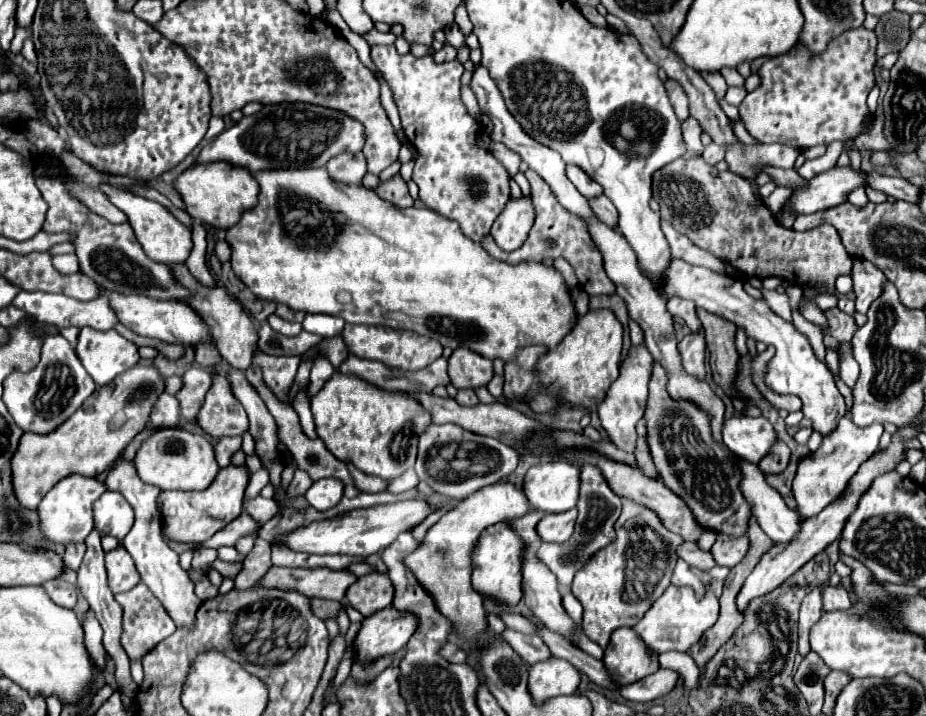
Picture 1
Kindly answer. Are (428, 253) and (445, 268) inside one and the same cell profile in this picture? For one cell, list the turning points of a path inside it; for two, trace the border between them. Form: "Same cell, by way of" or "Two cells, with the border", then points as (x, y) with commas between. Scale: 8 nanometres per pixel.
Same cell, by way of (434, 265)

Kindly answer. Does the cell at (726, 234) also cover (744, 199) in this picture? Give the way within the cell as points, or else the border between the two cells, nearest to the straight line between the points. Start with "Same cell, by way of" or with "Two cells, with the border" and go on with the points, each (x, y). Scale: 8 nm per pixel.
Same cell, by way of (736, 221)

